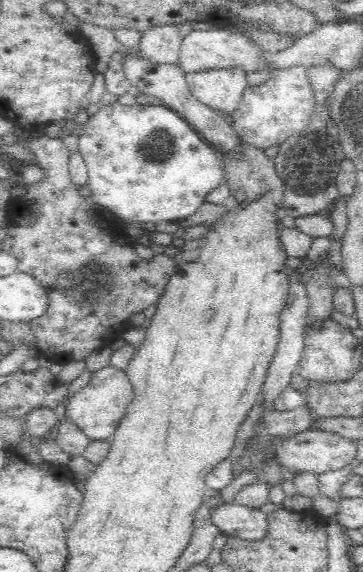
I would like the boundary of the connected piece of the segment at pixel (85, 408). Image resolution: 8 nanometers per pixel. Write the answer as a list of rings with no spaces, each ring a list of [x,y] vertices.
[[[109,365],[95,370],[87,385],[70,398],[66,414],[70,415],[92,441],[111,440],[113,433],[127,414],[133,395],[134,390],[126,372]]]

